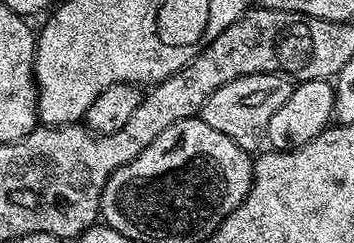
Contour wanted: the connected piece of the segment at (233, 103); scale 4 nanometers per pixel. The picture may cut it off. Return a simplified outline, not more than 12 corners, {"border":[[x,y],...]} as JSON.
{"border":[[266,70],[222,84],[202,117],[234,144],[265,145],[294,82]]}

